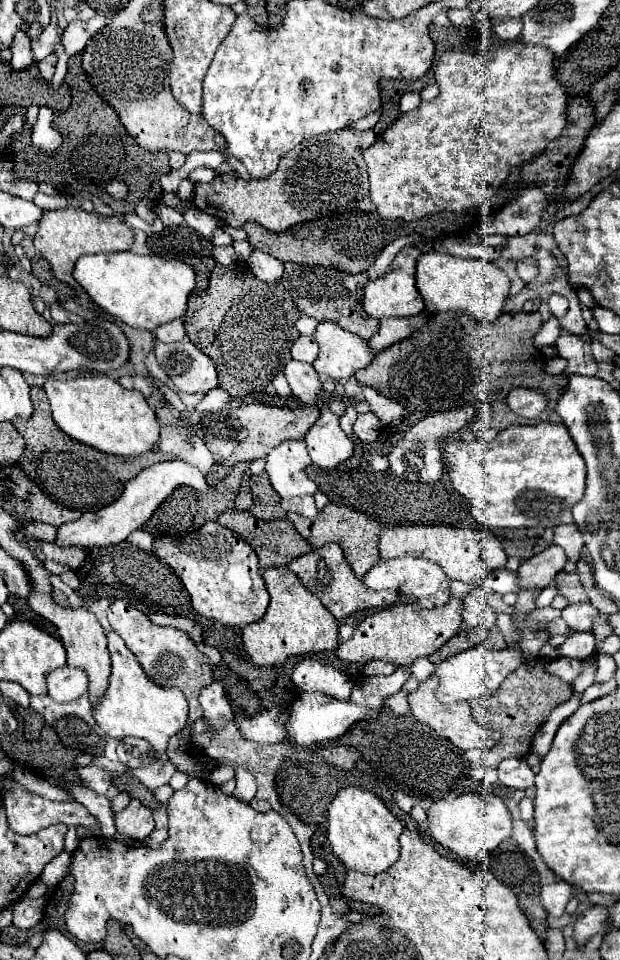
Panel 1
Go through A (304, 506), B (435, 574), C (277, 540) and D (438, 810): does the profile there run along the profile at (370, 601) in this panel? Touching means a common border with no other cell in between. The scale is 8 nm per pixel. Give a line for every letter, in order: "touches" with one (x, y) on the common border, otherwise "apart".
A: apart
B: touches (383, 589)
C: touches (301, 555)
D: apart

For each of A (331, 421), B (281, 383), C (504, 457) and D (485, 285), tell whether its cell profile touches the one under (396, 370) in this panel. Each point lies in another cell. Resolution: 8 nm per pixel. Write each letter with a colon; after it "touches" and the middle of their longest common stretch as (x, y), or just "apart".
A: apart
B: apart
C: touches (510, 425)
D: touches (467, 315)

